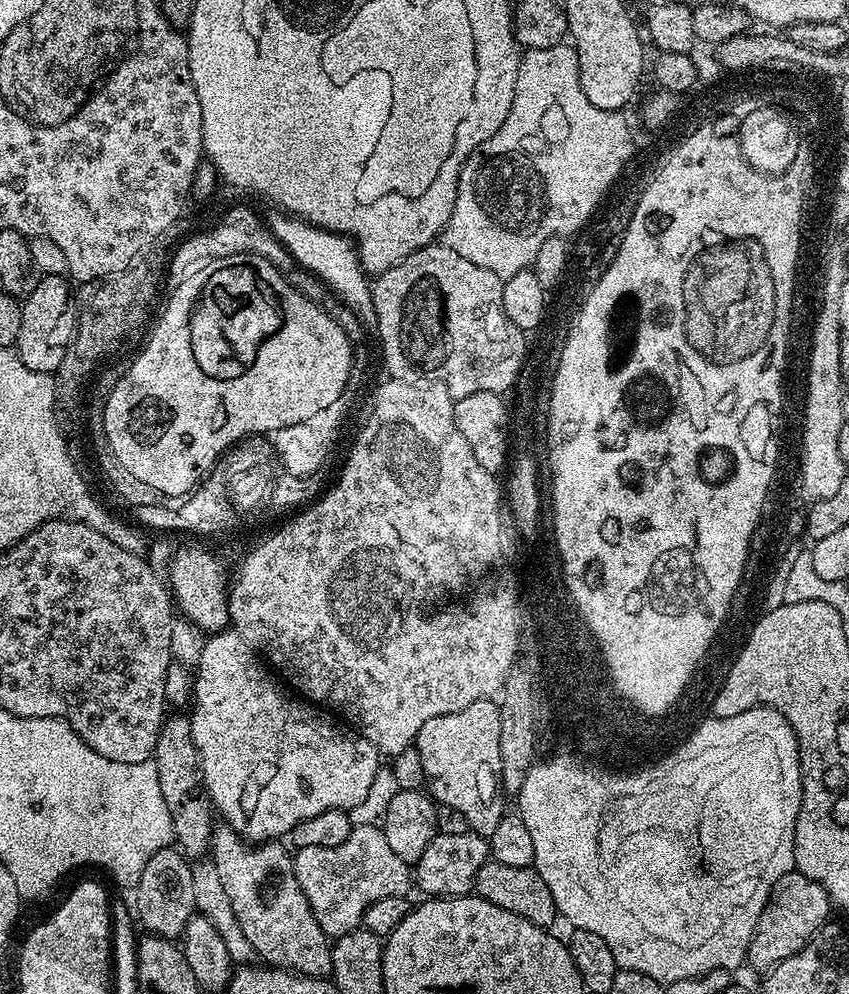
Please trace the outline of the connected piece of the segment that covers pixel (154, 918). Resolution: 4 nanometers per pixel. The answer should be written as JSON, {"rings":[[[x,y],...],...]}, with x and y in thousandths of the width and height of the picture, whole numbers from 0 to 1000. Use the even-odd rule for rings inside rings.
{"rings":[[[207,851],[186,855],[186,859],[181,859],[177,867],[172,867],[172,875],[167,875],[167,883],[160,889],[158,900],[159,921],[165,930],[170,929],[168,937],[180,942],[190,942],[197,946],[216,943],[224,924],[232,921],[226,869]]]}

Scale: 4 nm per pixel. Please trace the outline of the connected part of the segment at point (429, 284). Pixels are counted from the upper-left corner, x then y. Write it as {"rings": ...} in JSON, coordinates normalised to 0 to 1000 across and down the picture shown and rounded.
{"rings":[[[510,243],[494,249],[488,256],[473,260],[459,272],[446,275],[437,283],[438,299],[441,300],[441,316],[445,316],[445,341],[448,341],[448,350],[452,353],[452,366],[457,369],[456,377],[464,382],[483,382],[486,384],[508,384],[525,388],[525,392],[532,397],[534,403],[549,400],[549,396],[563,396],[564,394],[588,394],[597,395],[597,390],[603,390],[608,386],[608,381],[612,378],[612,369],[617,366],[617,353],[621,352],[622,346],[618,335],[612,333],[601,320],[591,312],[591,292],[594,291],[594,282],[583,278],[577,272],[568,268],[558,268],[558,264],[552,264],[550,260],[544,260],[535,252],[530,252],[522,243]]]}

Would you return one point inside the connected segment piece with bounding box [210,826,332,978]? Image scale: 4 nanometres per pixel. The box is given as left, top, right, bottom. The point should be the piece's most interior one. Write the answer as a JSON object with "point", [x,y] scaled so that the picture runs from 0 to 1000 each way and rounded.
{"point":[305,884]}

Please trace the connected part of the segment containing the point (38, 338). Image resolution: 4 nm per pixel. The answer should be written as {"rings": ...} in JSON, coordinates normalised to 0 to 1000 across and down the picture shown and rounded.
{"rings":[[[47,278],[40,292],[34,298],[27,299],[24,311],[26,312],[26,329],[21,336],[21,344],[16,351],[25,364],[35,368],[35,372],[65,375],[66,370],[78,360],[81,350],[87,345],[90,336],[91,307],[87,305],[87,294],[80,291],[81,283],[73,278]]]}

